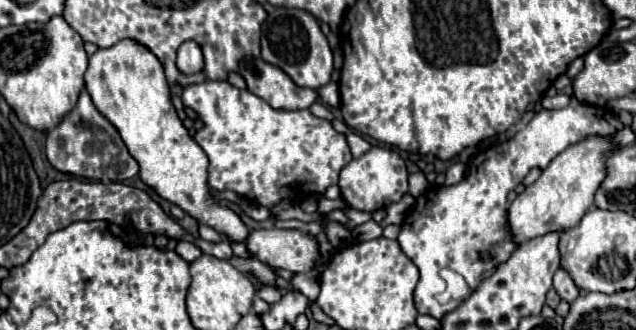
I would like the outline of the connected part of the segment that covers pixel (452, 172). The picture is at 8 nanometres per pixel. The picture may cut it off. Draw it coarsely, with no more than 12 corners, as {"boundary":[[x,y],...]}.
{"boundary":[[463,163],[451,165],[445,173],[445,185],[463,179]]}

